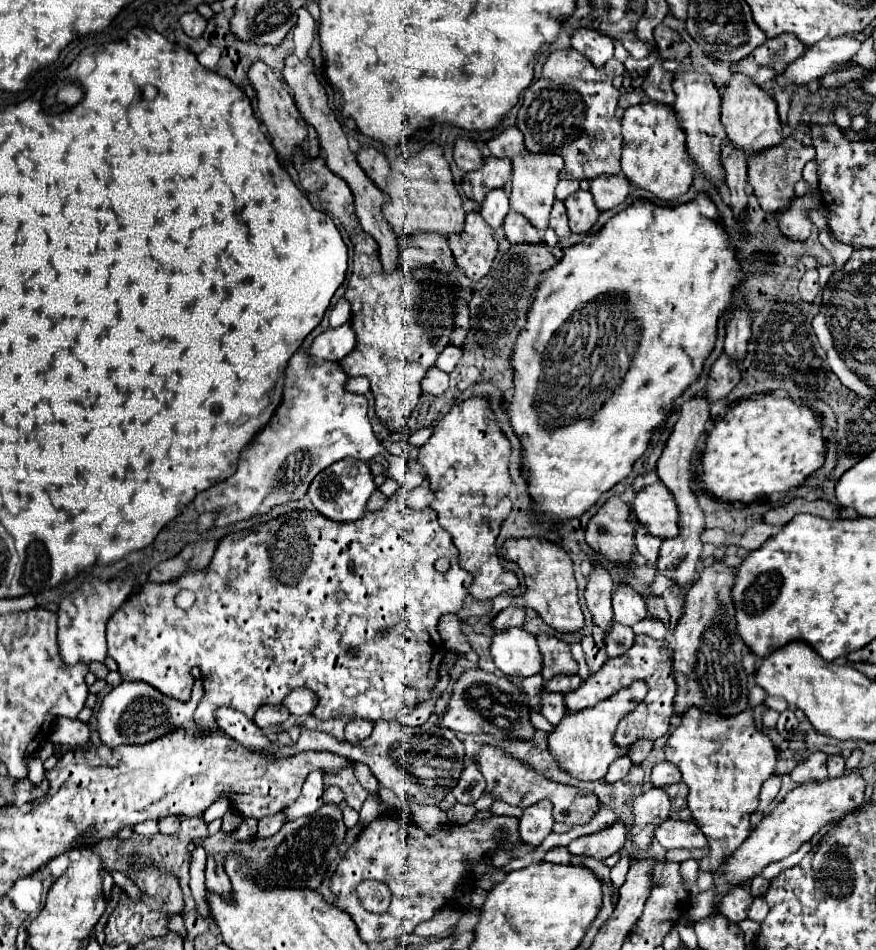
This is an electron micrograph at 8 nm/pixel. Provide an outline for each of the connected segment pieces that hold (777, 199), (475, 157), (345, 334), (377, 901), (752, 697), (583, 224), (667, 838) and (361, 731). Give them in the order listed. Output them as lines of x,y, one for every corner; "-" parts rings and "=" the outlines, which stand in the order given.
792,136
783,139
779,146
773,146
771,150
765,150
763,154
749,158
749,186
753,194
759,200
759,206
769,212
777,214
791,206
793,202
793,186
797,180
802,179
802,170
809,160
813,160
815,148
807,140
807,145
795,140
=
459,138
453,150
453,158
457,162
457,166
463,172
471,172
471,170
479,170
479,166
483,164
483,156
479,152
479,148
467,140
467,138
=
347,322
341,328
319,334
309,348
309,356
313,358
313,362
339,362
353,350
353,346
355,332
=
367,880
357,886
357,896
359,902
365,910
369,912
385,912
391,902
391,892
383,882
377,880
=
755,685
749,691
749,706
756,707
765,702
768,695
767,693
759,686
=
585,190
571,194
565,200
565,208
567,208
567,216
569,216
569,228
573,234
589,232
591,226
599,218
599,210
595,208
591,194
=
665,820
657,830
655,830
655,840
665,848
705,848
707,838
699,830
695,822
681,822
681,820
=
355,718
345,726
345,740
347,742
359,742
365,740
373,730
373,722
363,720
363,718

